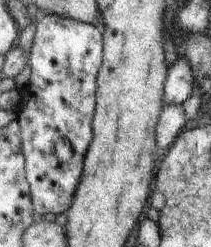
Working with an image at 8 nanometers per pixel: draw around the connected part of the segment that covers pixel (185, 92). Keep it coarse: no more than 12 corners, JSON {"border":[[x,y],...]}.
{"border":[[186,58],[170,66],[166,104],[191,97],[194,78]]}

